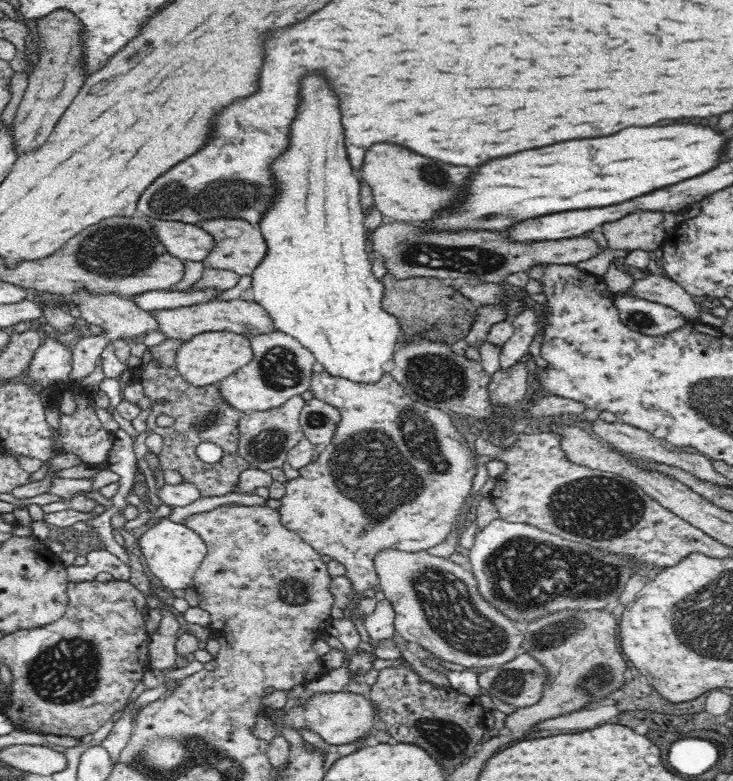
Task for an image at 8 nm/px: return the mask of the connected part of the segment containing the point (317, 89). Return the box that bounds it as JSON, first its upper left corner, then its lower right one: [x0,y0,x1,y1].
[251,72,402,383]

